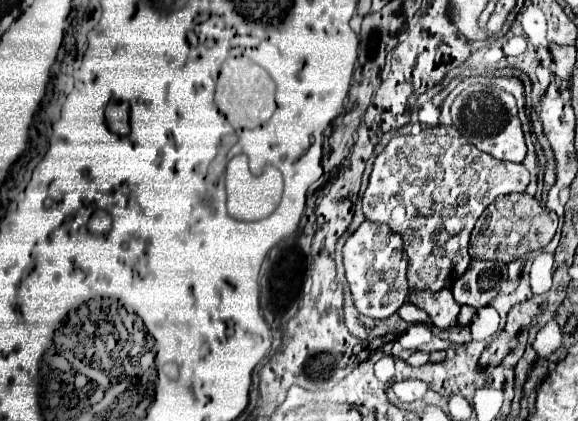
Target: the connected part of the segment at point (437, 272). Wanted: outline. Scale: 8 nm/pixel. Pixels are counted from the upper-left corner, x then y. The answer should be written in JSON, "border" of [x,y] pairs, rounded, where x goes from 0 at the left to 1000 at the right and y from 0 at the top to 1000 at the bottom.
{"border":[[[751,299],[727,318],[685,323],[671,337],[661,366],[651,371],[637,447],[626,466],[630,513],[644,532],[668,532],[699,570],[699,603],[706,608],[706,689],[758,694],[782,684],[785,670],[813,632],[813,556],[830,508],[858,475],[858,466],[907,456],[917,413],[907,390],[882,390],[855,380],[848,366],[813,342],[785,299]]]}

